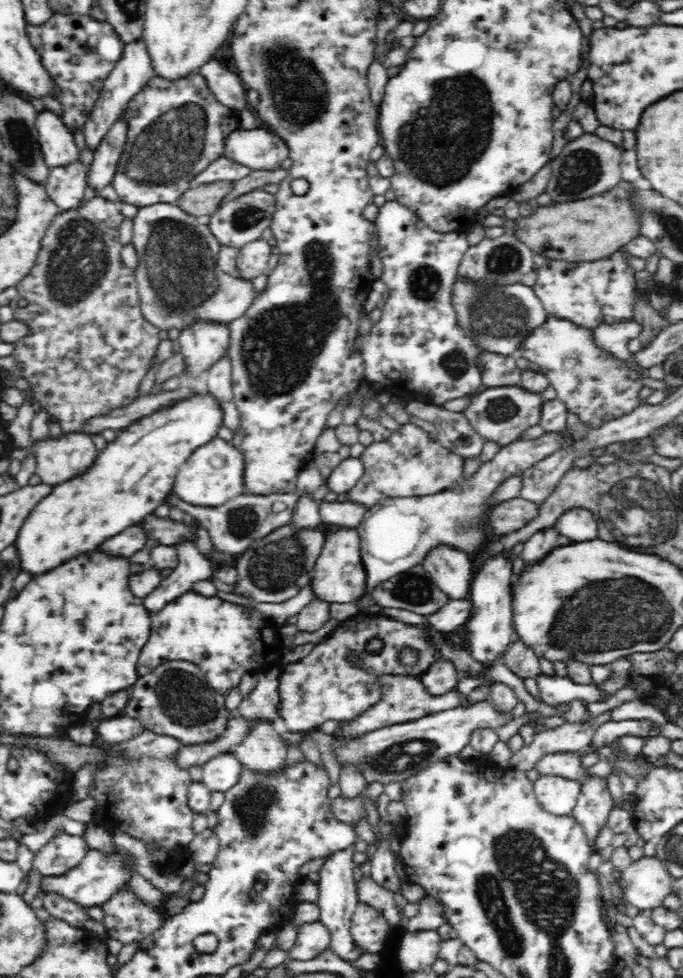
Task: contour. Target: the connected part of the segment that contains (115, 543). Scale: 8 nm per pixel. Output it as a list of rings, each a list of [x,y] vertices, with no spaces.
[[[130,525],[99,544],[96,551],[106,557],[128,560],[132,553],[136,552],[136,549],[139,549],[147,540],[147,536],[139,526]]]

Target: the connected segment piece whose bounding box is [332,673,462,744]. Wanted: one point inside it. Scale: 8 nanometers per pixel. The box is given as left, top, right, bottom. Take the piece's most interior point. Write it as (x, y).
(403, 697)

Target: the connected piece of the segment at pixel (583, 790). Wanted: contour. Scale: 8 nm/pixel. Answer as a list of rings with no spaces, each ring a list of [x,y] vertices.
[[[596,774],[584,777],[579,783],[579,793],[571,815],[585,828],[593,851],[596,834],[615,807],[615,800],[607,785],[607,779]]]

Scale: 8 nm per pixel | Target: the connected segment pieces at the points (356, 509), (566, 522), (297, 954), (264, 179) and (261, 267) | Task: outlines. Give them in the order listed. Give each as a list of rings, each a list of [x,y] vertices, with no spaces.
[[[323,501],[320,506],[321,522],[327,528],[334,523],[339,528],[357,529],[364,520],[366,510],[359,504],[347,501],[342,504]]]
[[[574,508],[560,516],[560,520],[554,525],[558,528],[560,534],[576,542],[594,540],[599,536],[599,526],[587,509]]]
[[[322,919],[302,923],[297,930],[297,939],[291,948],[291,958],[311,959],[330,946],[332,933]]]
[[[250,169],[248,174],[242,178],[231,181],[231,187],[224,193],[220,199],[219,206],[228,204],[242,193],[250,192],[255,188],[263,187],[269,183],[279,183],[288,177],[288,169],[268,170],[268,169]]]
[[[258,239],[237,248],[235,265],[238,276],[253,279],[260,274],[270,274],[271,246],[266,239]]]

